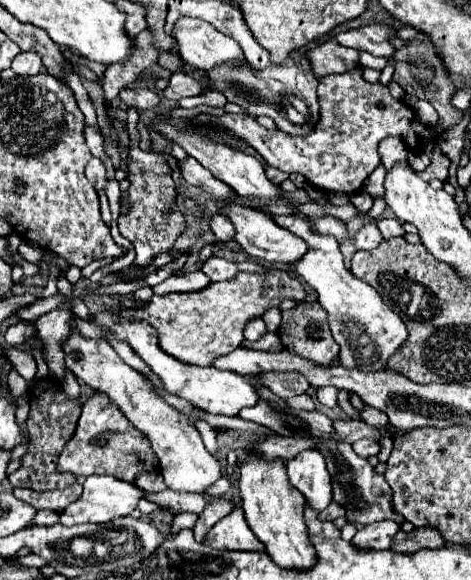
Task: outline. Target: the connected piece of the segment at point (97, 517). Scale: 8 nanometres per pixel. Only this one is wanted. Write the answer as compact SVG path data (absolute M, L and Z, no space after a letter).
M89 476L83 482L83 494L79 500L75 500L73 504L69 504L69 508L65 508L65 512L59 514L59 524L63 526L73 526L73 524L85 524L85 522L95 522L95 524L105 524L111 522L115 518L121 516L129 516L135 508L137 502L145 498L145 494L131 482L125 480L117 480L113 476Z

